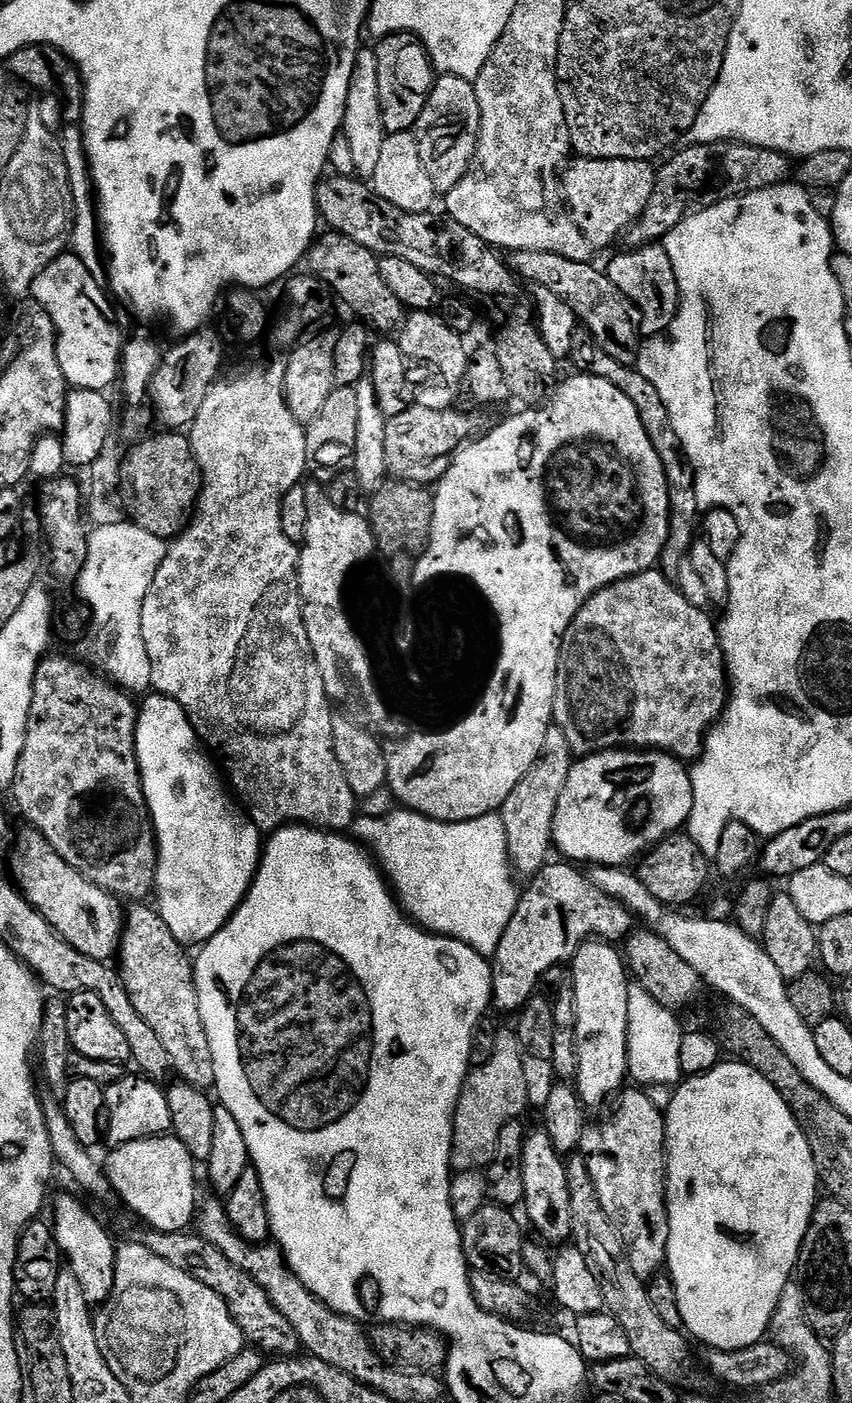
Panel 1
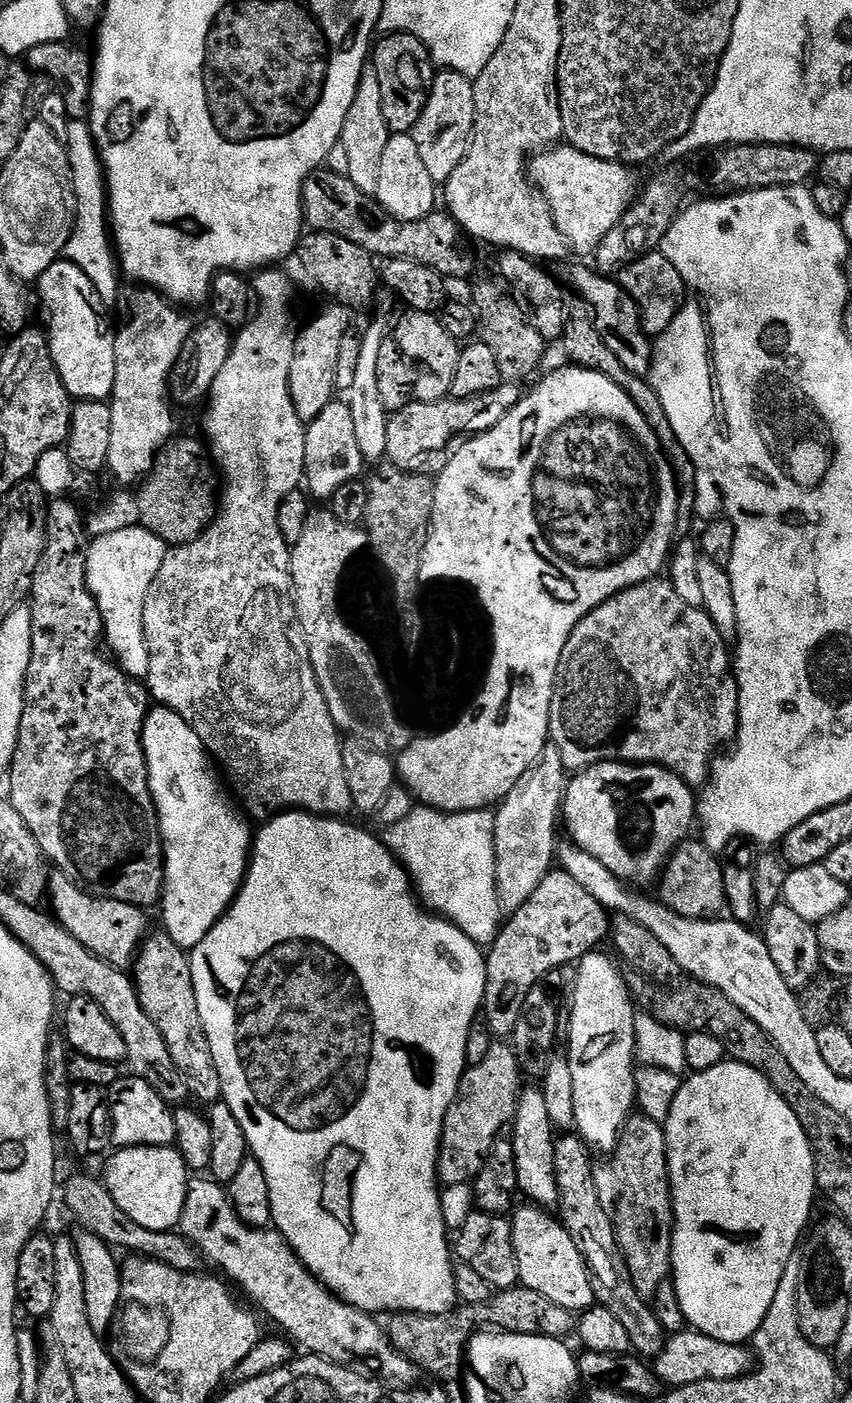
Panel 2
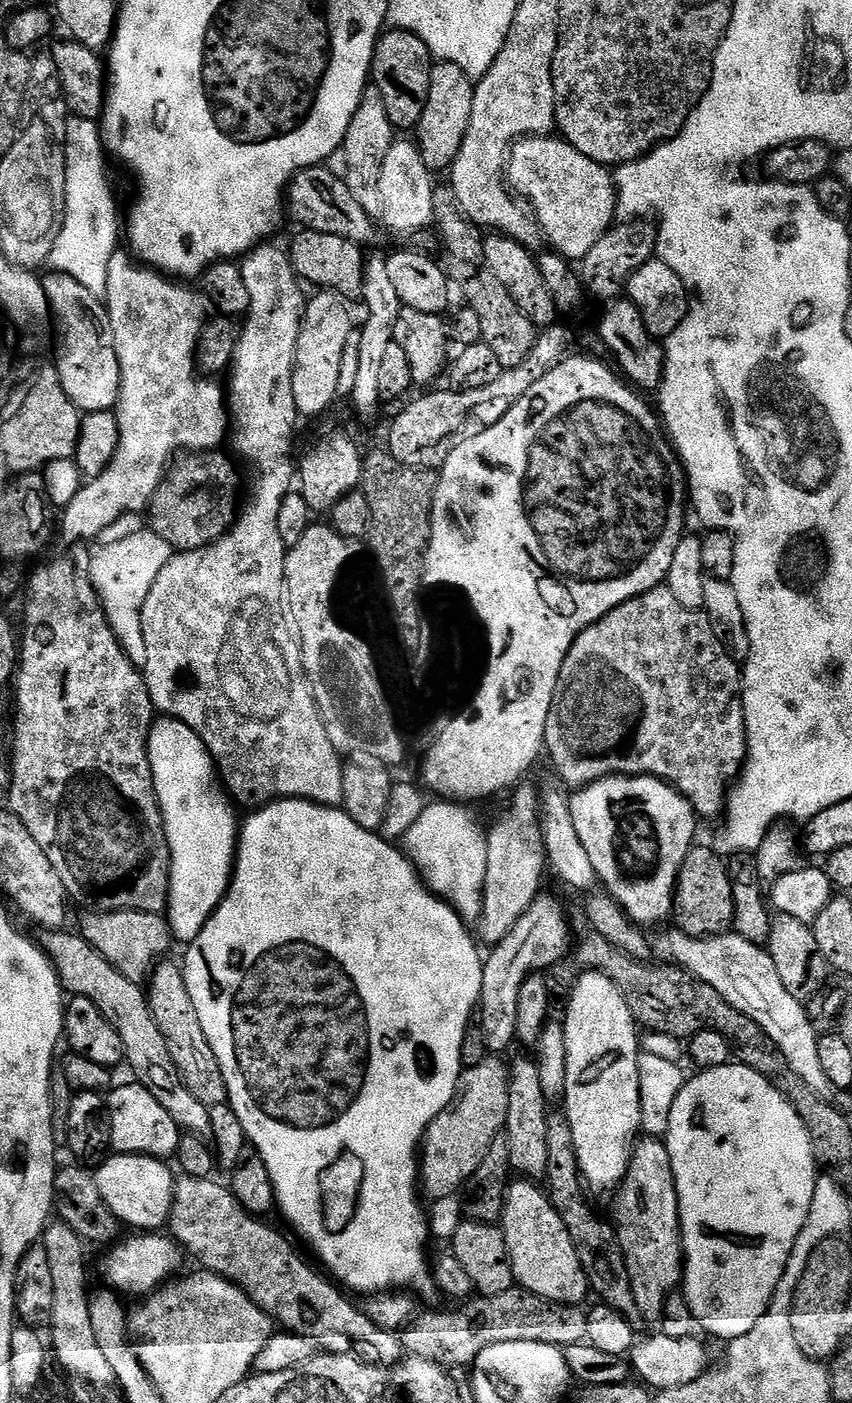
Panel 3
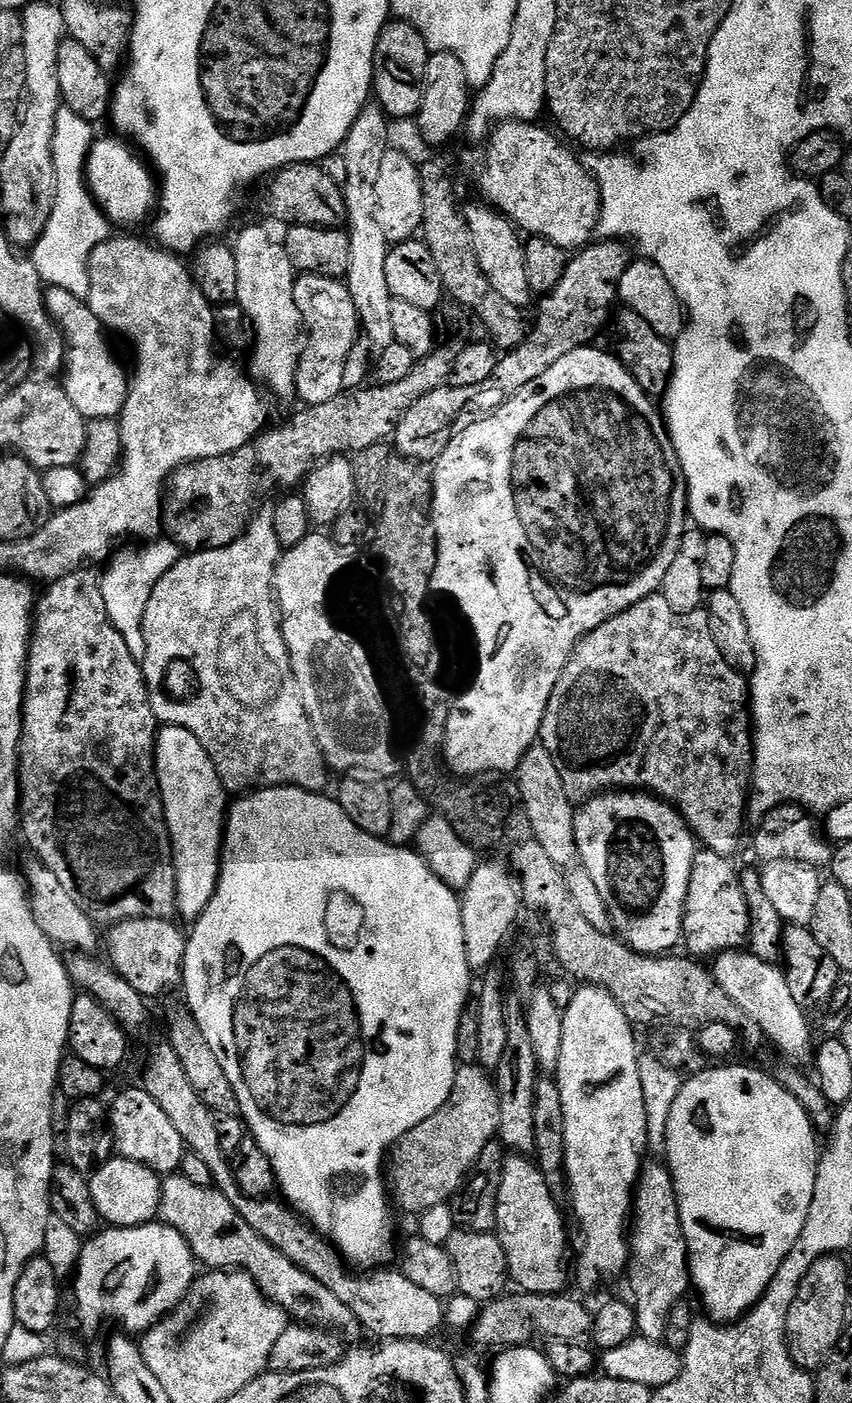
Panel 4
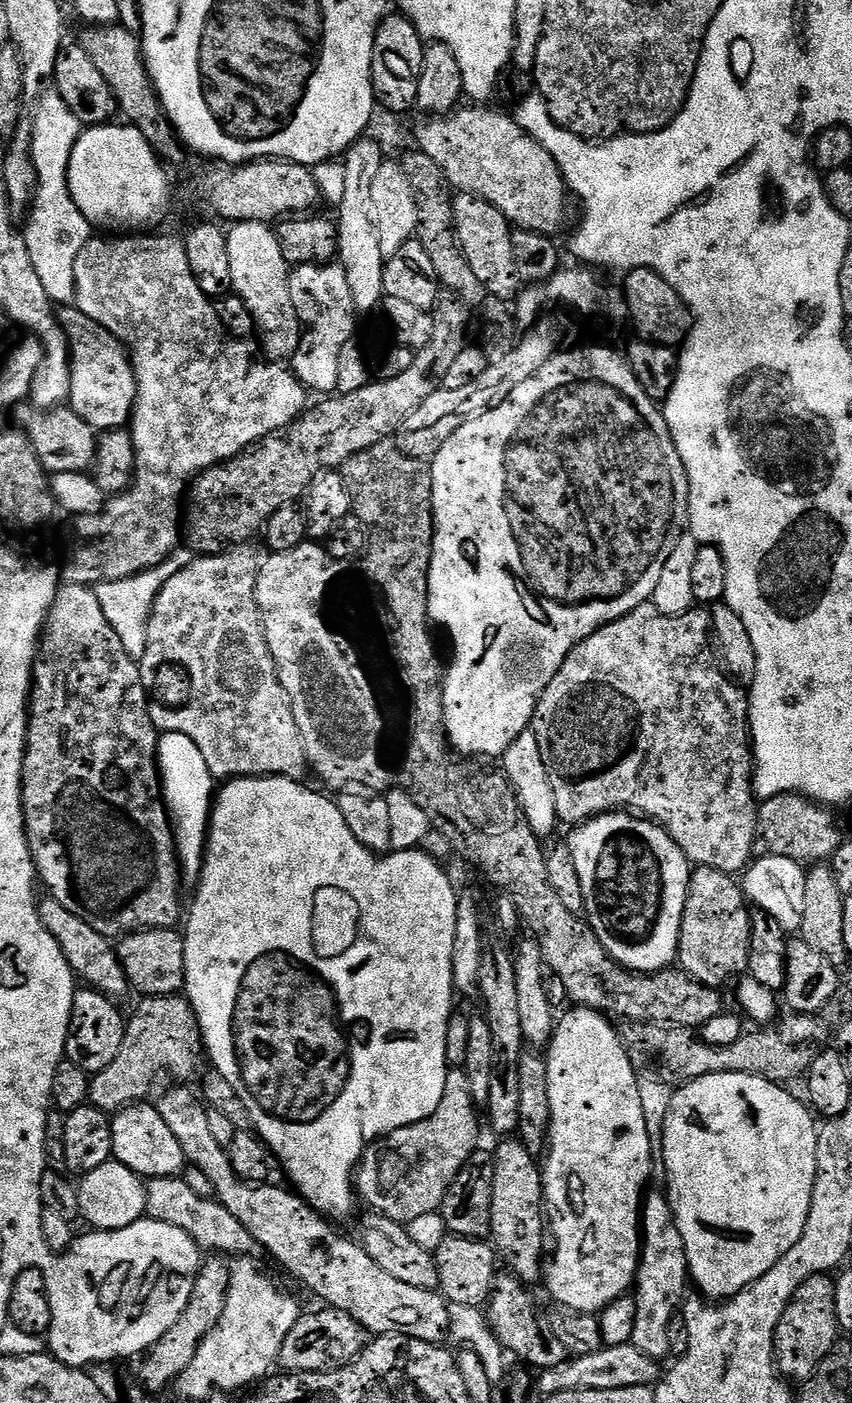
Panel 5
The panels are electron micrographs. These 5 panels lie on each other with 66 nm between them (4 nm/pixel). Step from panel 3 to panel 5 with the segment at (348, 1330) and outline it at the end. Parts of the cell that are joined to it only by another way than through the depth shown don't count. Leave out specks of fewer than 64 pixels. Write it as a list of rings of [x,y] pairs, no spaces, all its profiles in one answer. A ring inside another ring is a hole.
[[[180,1176],[148,1180],[146,1187],[147,1219],[166,1222],[186,1230],[205,1253],[239,1258],[257,1251],[258,1245],[250,1230],[246,1230],[246,1226],[242,1226],[242,1222],[238,1222],[238,1218],[234,1218],[226,1206],[222,1206],[215,1198],[202,1198],[202,1194],[194,1194],[194,1190],[190,1190],[190,1186],[186,1186]]]

